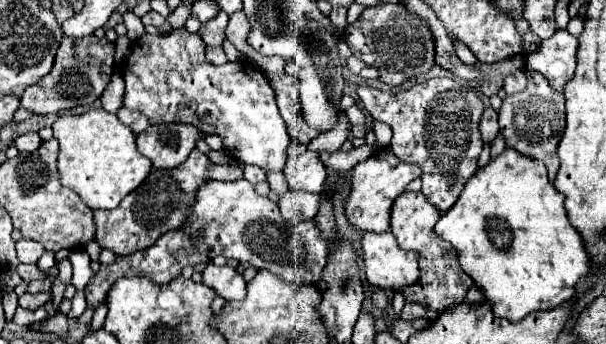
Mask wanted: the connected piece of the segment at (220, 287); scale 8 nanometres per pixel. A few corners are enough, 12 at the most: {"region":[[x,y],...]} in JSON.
{"region":[[209,263],[201,275],[225,301],[245,299],[245,279],[233,267]]}

